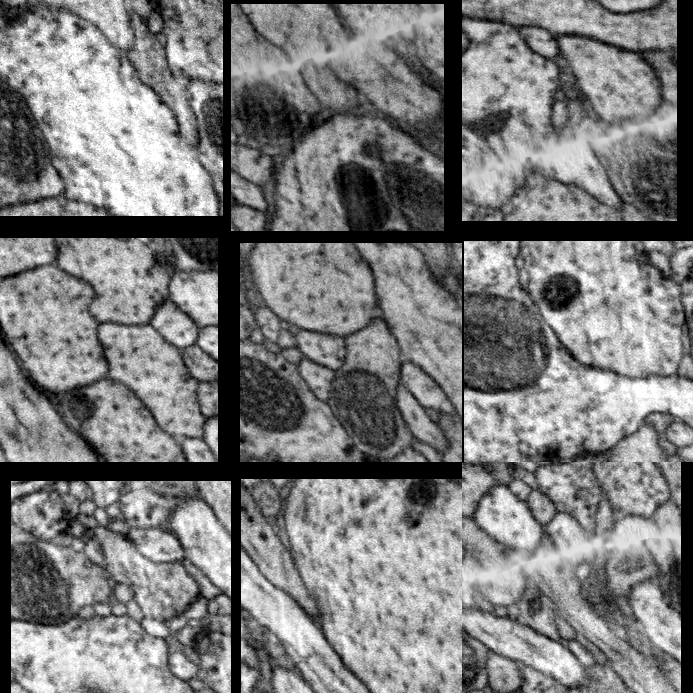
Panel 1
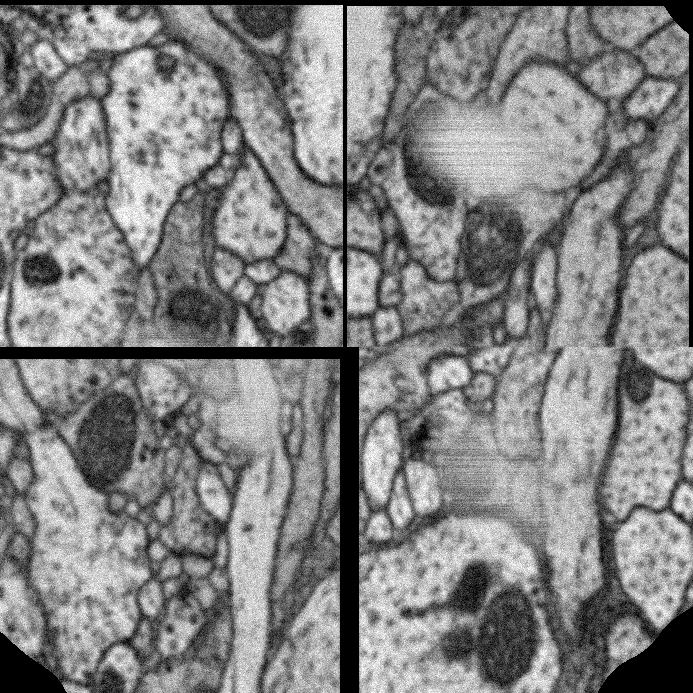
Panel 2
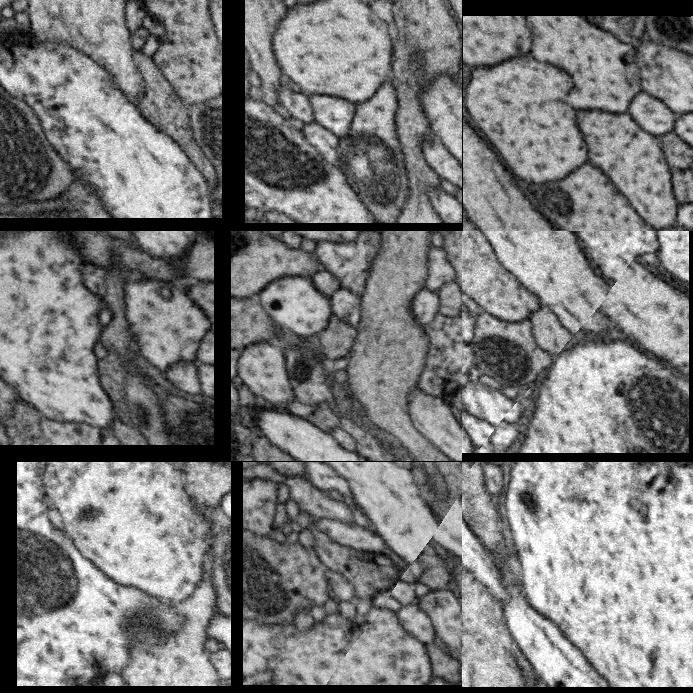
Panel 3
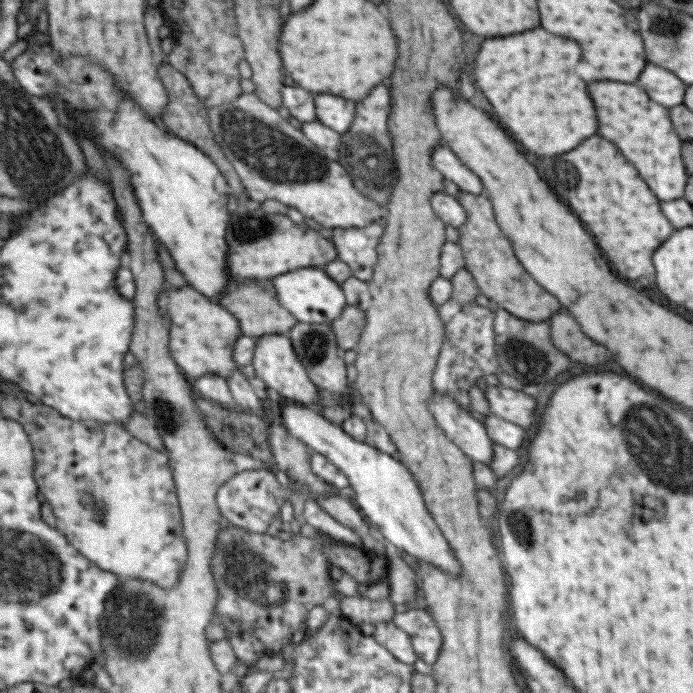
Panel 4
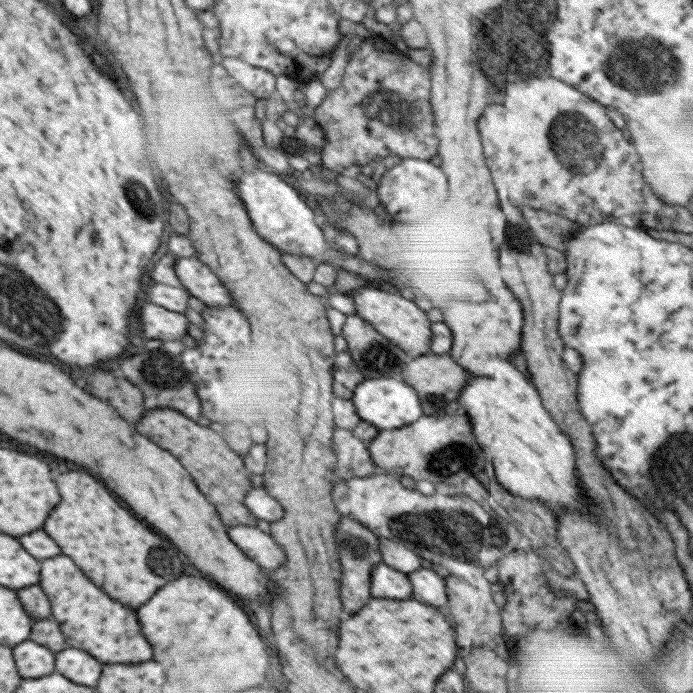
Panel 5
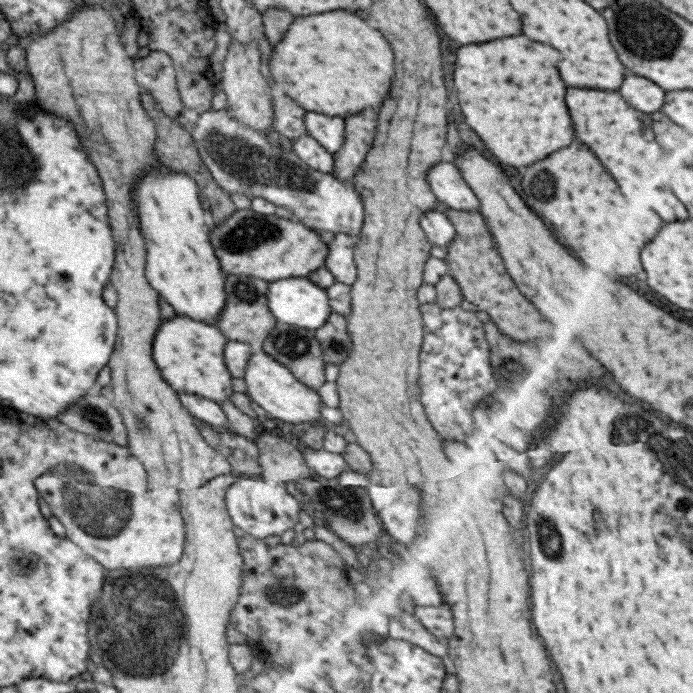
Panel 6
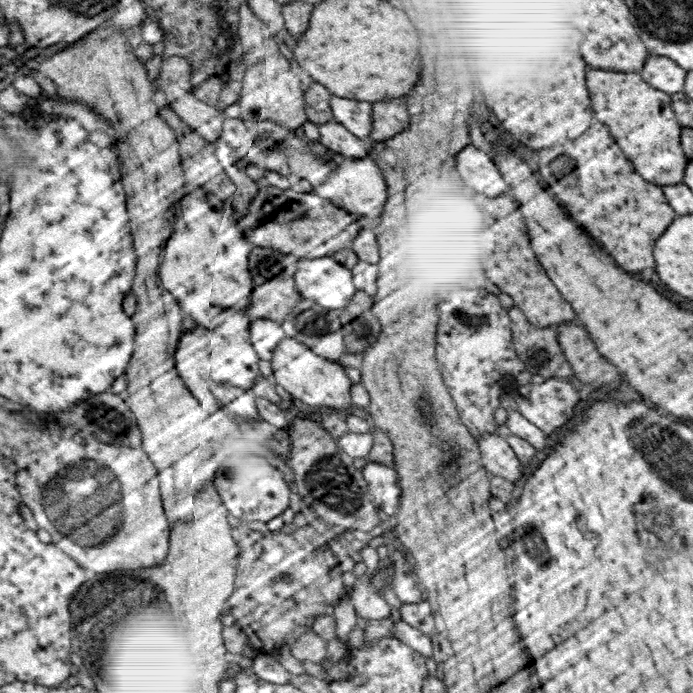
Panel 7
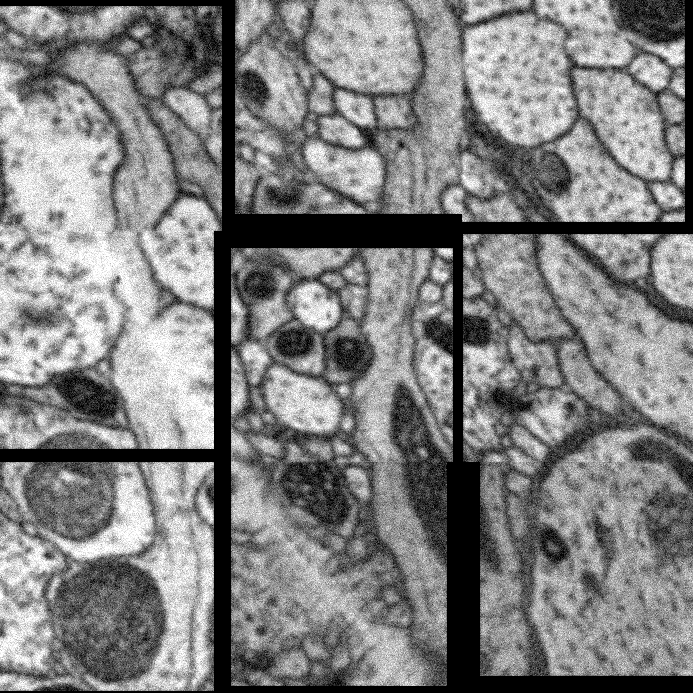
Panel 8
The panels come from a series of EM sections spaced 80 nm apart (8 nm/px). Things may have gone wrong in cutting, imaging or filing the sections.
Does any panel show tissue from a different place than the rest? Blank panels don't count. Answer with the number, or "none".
none

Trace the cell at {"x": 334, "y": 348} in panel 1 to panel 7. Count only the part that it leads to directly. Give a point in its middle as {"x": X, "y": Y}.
{"x": 354, "y": 115}

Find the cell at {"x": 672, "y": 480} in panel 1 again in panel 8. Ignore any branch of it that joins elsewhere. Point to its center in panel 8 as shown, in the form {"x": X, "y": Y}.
{"x": 505, "y": 260}

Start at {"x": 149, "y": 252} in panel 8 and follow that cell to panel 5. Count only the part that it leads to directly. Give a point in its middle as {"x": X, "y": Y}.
{"x": 529, "y": 457}

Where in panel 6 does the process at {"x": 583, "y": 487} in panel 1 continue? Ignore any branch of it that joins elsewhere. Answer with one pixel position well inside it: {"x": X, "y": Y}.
{"x": 339, "y": 262}

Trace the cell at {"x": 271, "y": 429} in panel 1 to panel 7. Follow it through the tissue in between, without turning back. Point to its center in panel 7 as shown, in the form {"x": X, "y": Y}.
{"x": 357, "y": 186}

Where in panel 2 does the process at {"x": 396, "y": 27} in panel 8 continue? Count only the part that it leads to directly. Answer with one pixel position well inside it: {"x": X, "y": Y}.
{"x": 553, "y": 125}

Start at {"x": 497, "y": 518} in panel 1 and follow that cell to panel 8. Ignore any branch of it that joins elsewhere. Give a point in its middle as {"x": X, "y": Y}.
{"x": 317, "y": 306}

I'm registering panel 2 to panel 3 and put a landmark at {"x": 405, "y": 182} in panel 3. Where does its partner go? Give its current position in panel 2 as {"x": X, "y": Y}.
{"x": 504, "y": 277}

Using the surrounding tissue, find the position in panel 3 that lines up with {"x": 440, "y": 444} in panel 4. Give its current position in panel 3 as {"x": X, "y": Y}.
{"x": 429, "y": 456}

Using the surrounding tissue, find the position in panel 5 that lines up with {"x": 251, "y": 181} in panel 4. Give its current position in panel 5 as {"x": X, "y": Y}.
{"x": 467, "y": 505}

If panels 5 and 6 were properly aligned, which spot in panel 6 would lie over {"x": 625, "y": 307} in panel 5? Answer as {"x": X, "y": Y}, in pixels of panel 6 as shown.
{"x": 48, "y": 336}

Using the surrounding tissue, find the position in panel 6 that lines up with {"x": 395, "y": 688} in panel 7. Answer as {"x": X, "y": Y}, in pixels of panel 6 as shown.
{"x": 414, "y": 692}

